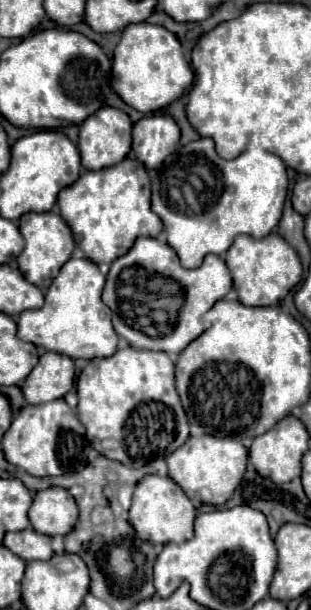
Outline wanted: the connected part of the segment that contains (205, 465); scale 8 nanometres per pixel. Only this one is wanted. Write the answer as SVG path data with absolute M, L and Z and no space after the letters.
M189 437L179 449L175 449L167 457L169 477L183 489L183 493L193 503L207 505L223 505L231 499L235 487L241 483L245 465L247 465L247 449L233 437Z

